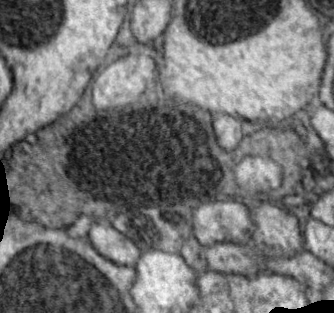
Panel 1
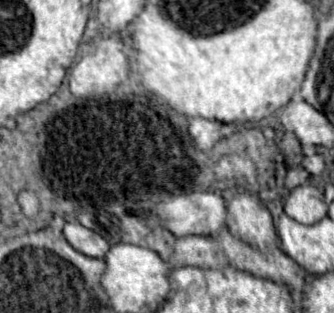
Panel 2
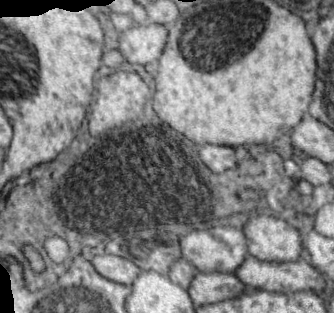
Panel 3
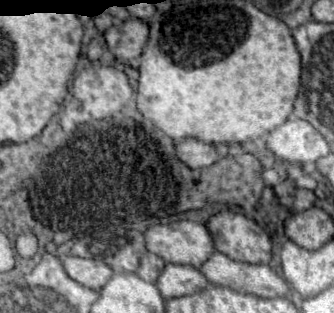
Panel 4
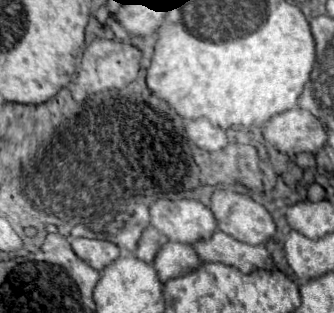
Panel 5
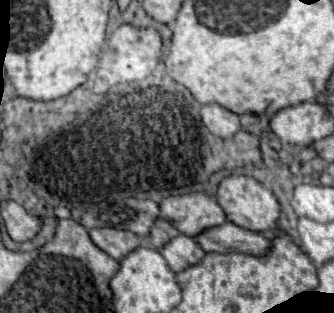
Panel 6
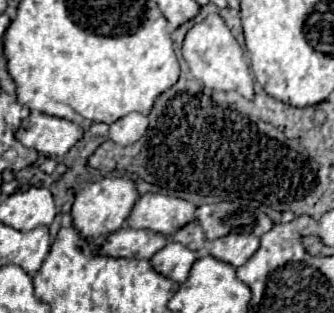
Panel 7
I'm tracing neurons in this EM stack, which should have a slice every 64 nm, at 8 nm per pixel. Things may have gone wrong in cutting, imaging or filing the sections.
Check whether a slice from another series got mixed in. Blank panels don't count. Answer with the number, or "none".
none

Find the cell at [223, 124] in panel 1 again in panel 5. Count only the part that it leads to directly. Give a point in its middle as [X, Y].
[208, 138]

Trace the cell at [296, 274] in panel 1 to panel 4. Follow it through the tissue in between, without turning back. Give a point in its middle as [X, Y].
[255, 281]

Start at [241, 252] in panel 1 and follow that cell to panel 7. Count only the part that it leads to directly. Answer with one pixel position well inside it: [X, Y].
[172, 261]

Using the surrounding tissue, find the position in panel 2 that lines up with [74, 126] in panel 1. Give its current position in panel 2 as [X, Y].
[54, 113]

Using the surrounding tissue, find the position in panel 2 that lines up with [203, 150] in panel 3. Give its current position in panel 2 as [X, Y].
[194, 121]

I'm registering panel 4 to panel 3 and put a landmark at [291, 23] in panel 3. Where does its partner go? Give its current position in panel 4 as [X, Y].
[272, 31]

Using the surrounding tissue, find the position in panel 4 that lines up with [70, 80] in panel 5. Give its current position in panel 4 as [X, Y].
[61, 108]

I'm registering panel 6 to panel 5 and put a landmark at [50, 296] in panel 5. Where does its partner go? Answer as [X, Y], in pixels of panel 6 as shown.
[66, 290]

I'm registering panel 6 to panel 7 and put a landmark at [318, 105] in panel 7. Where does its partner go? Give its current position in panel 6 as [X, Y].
[29, 95]

